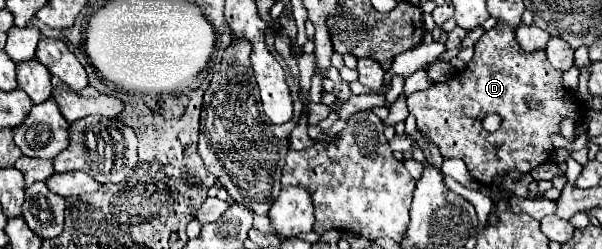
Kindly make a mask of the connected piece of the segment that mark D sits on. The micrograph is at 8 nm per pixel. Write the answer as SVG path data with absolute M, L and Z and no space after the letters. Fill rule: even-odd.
M497 22L491 30L487 30L477 42L475 42L475 56L467 64L465 70L457 72L449 82L445 84L433 84L427 90L413 92L407 96L409 114L417 118L419 132L429 138L433 144L439 146L443 158L459 158L467 164L469 174L479 182L489 186L495 174L503 174L509 170L529 172L541 164L545 164L553 154L553 140L551 134L561 132L561 122L565 118L574 121L581 118L583 105L563 88L563 72L557 68L551 68L545 50L535 52L523 52L515 40L515 30L509 28L503 22ZM487 112L497 112L503 118L501 130L489 134L481 126L481 118Z

